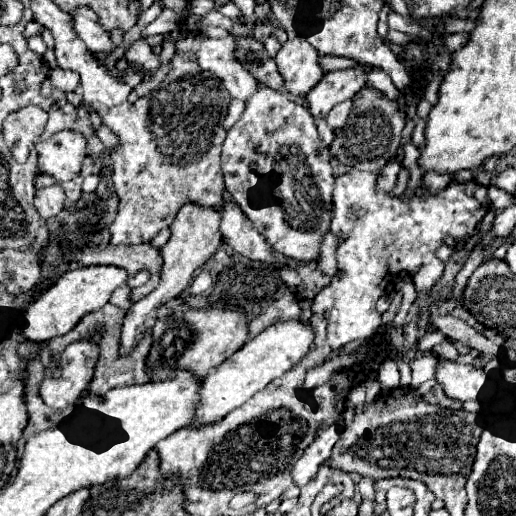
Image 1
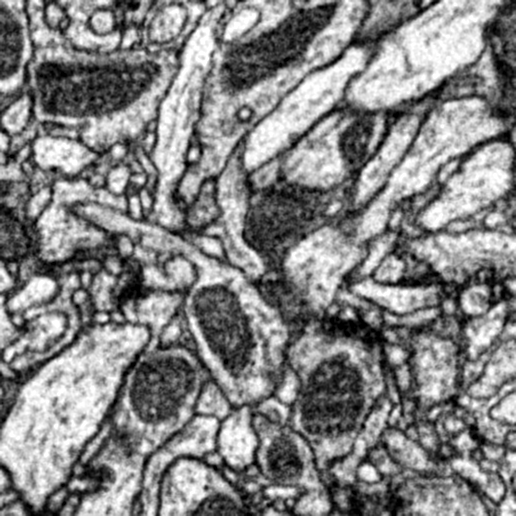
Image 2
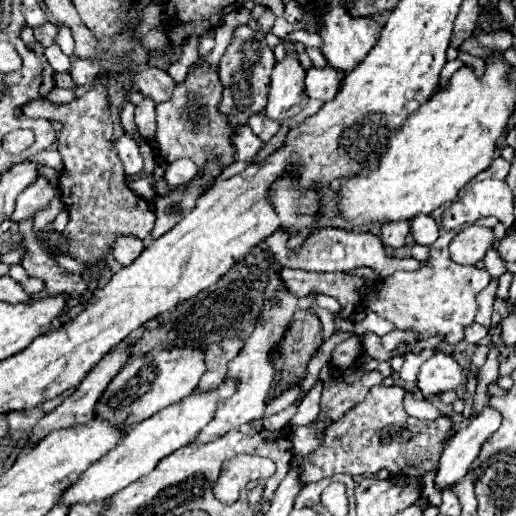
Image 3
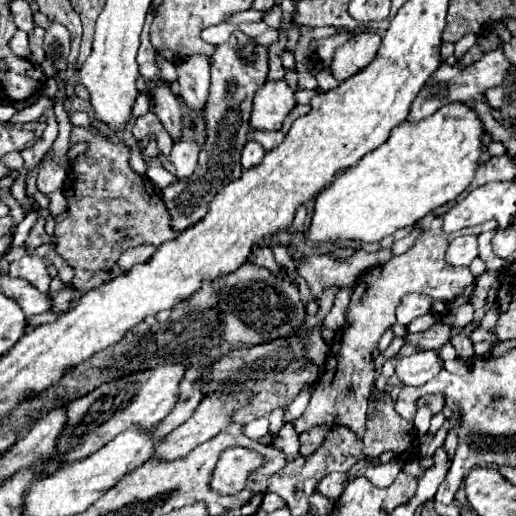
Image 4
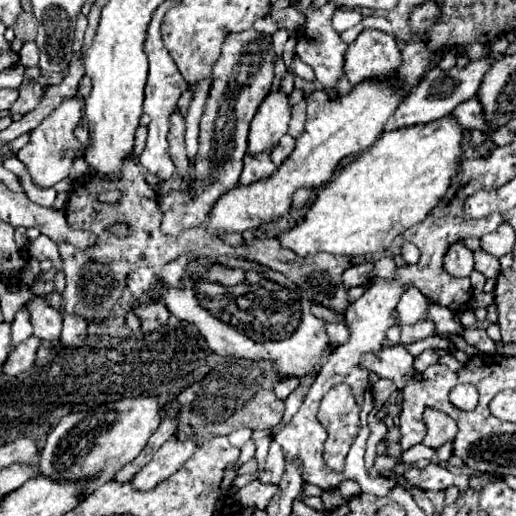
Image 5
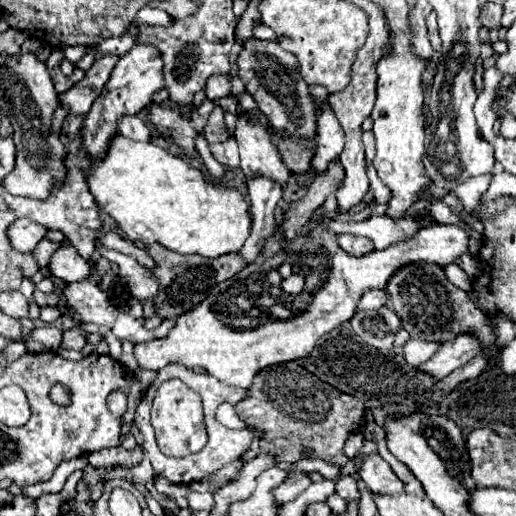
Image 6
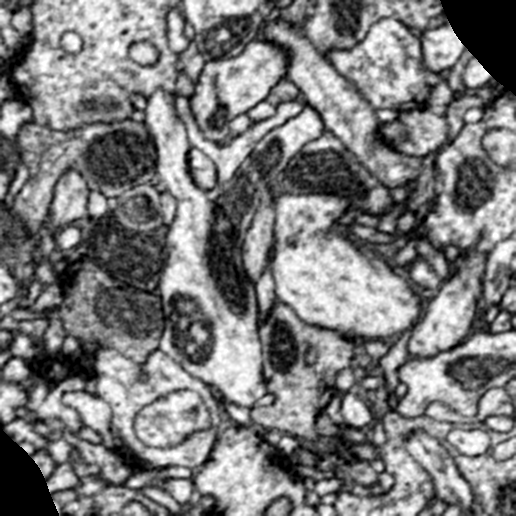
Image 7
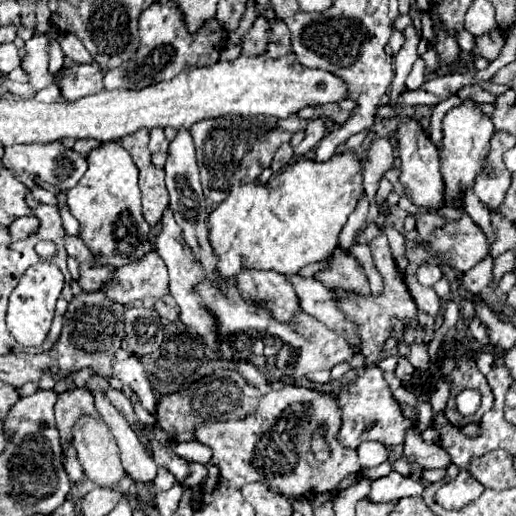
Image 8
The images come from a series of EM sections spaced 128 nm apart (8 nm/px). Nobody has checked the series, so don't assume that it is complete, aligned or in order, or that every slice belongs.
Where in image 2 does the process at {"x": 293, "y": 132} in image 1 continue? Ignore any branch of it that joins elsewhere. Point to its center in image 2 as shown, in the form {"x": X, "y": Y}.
{"x": 242, "y": 337}

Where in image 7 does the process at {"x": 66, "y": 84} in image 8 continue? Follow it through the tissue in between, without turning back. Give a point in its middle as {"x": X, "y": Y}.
{"x": 295, "y": 12}

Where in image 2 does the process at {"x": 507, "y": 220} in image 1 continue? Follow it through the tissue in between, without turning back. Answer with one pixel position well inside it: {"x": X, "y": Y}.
{"x": 40, "y": 289}

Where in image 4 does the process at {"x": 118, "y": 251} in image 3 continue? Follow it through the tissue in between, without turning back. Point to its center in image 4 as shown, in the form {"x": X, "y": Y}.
{"x": 137, "y": 256}

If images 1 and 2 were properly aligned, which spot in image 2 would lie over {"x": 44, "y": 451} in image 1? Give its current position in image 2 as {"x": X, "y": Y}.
{"x": 457, "y": 50}

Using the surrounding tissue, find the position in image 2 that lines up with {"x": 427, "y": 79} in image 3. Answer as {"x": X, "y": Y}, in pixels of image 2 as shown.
{"x": 102, "y": 449}

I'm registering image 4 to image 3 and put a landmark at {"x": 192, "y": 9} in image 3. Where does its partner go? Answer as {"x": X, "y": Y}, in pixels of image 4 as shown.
{"x": 181, "y": 7}

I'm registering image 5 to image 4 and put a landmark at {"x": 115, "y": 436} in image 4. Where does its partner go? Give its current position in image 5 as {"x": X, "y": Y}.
{"x": 116, "y": 441}

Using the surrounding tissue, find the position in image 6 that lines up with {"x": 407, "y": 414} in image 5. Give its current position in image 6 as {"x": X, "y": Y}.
{"x": 111, "y": 412}

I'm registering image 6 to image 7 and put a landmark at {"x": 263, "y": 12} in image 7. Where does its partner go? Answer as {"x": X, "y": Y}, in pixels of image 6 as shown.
{"x": 444, "y": 109}

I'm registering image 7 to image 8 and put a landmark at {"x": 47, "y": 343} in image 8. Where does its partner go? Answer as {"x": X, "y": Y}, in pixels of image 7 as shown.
{"x": 67, "y": 139}

